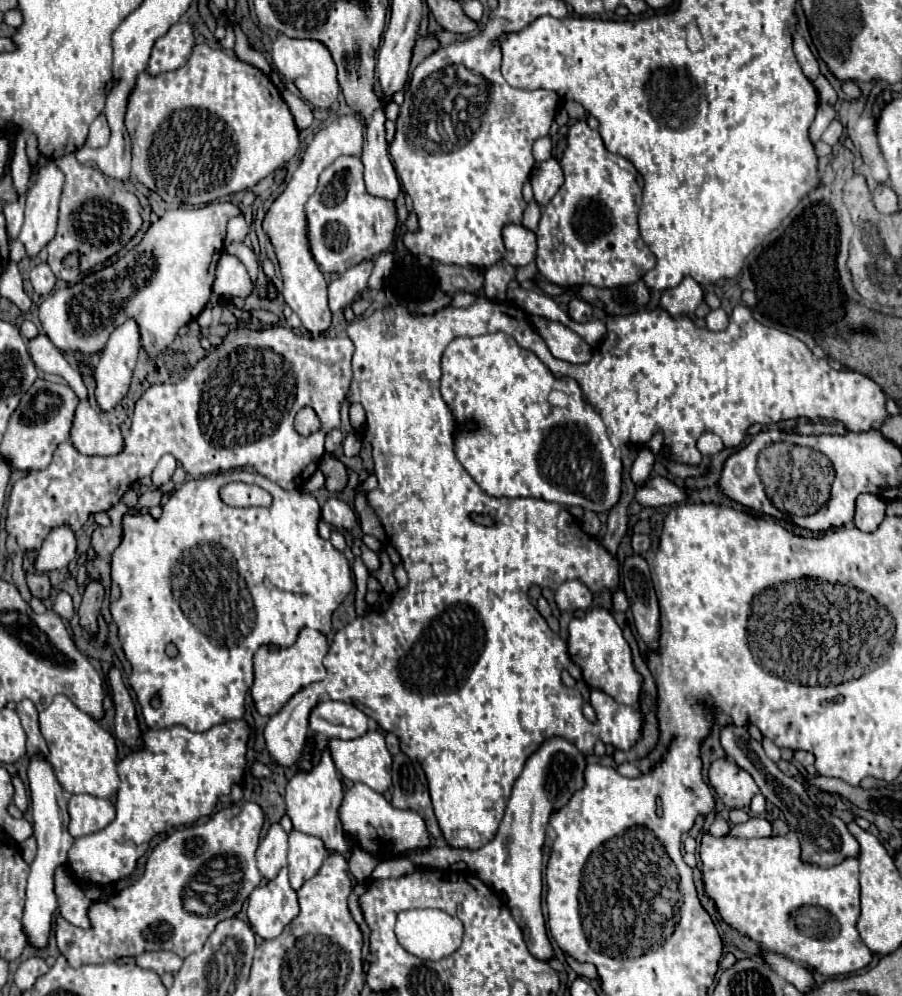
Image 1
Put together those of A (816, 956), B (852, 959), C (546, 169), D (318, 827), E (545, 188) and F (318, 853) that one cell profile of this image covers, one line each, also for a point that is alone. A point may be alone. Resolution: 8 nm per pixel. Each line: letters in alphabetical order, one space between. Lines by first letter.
A B
C E
D
F

